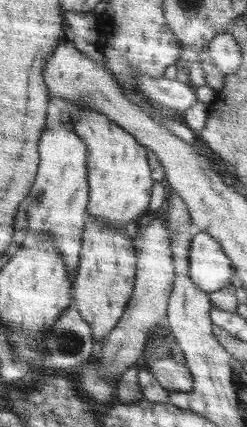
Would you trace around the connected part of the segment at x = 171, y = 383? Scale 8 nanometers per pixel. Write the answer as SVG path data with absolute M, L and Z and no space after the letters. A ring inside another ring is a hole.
M171 357L154 359L152 363L144 365L154 379L167 391L190 391L193 387L193 378L186 366L176 363Z

